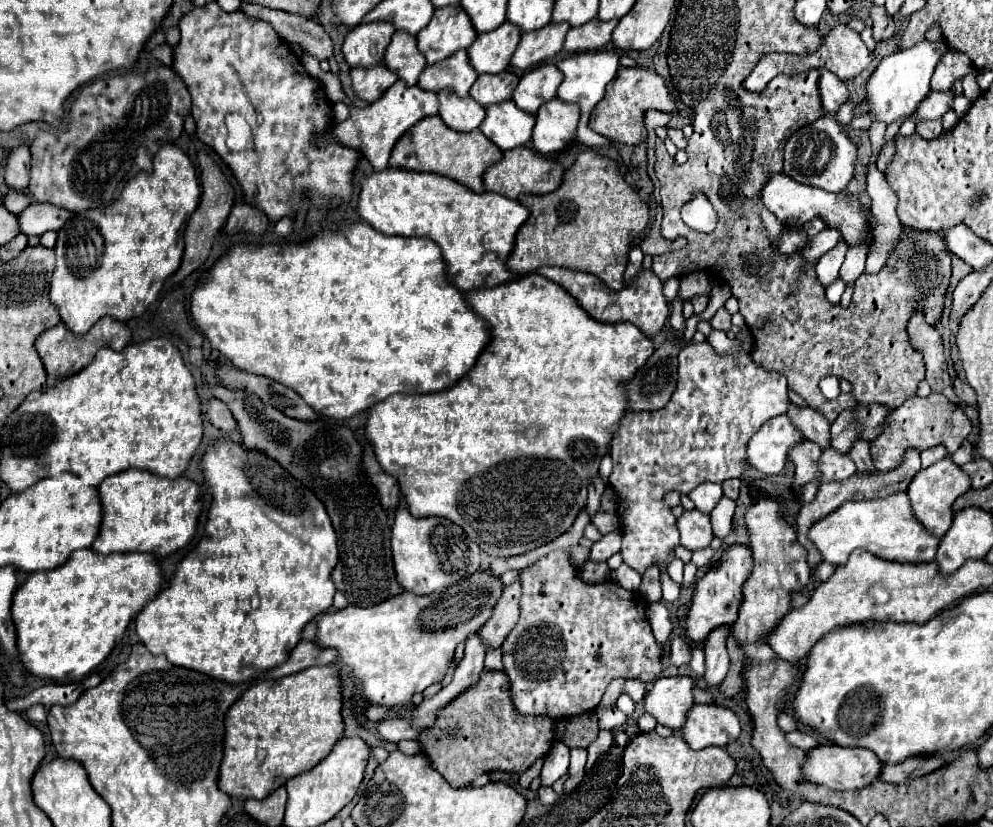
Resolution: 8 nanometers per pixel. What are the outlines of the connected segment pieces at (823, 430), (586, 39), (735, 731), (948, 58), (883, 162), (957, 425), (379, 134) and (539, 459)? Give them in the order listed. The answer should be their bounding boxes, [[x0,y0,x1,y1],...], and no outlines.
[[788,400,830,448],[564,18,618,52],[682,704,740,750],[932,50,974,90],[878,140,896,170],[870,394,972,470],[322,80,438,170],[364,274,654,556]]

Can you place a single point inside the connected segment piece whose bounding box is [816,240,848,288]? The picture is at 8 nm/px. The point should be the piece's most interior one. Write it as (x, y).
(827, 267)

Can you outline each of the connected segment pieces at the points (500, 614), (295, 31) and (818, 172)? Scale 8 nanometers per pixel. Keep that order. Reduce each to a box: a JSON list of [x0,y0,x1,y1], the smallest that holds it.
[[482,576,520,646],[240,2,332,60],[784,116,856,190]]

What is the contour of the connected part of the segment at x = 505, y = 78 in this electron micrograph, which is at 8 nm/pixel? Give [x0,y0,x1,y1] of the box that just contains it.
[470,72,518,108]

